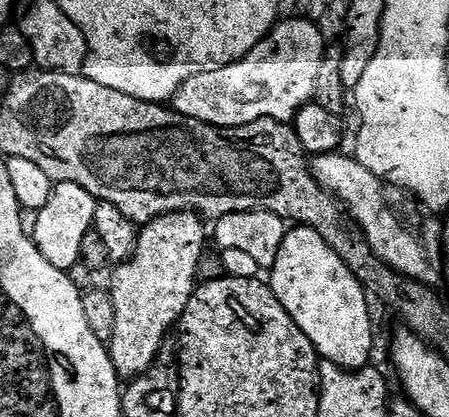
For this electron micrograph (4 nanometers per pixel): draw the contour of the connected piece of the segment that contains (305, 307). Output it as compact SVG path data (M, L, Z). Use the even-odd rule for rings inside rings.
M299 224L288 229L277 252L275 265L269 271L269 285L277 300L281 300L285 312L293 316L297 328L301 328L301 332L309 336L322 361L337 364L342 370L359 370L372 361L371 349L375 346L375 330L371 327L371 310L367 307L369 295L357 280L357 276L349 272L345 260L337 256L337 252L313 227Z

